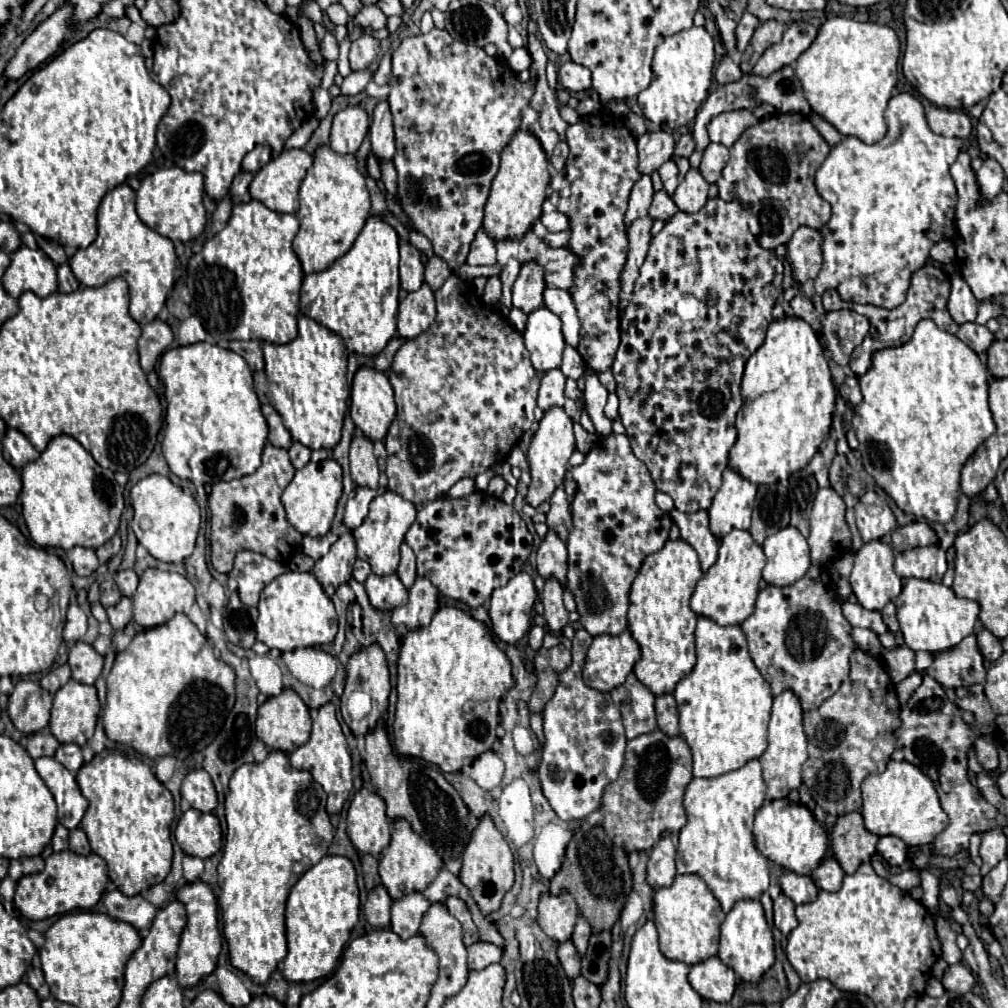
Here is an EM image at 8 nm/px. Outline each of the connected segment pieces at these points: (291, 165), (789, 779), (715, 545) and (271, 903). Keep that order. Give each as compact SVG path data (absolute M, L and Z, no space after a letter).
M303 149L283 151L277 159L271 159L265 167L255 173L255 179L249 185L253 199L261 201L265 207L277 213L297 213L299 211L299 185L307 175L307 169L313 165L313 157Z
M783 691L779 697L775 697L771 719L769 719L769 733L767 733L769 747L759 759L763 779L767 783L767 799L769 801L787 797L789 791L799 789L803 783L801 763L805 763L805 759L807 759L807 737L805 737L801 719L803 719L803 711L801 711L799 699L791 691Z
M673 509L669 515L675 521L675 525L679 527L681 539L687 541L697 551L701 569L705 573L717 561L717 549L719 549L719 541L709 531L707 511L701 509L695 513L683 513L683 511Z
M271 751L263 763L241 765L231 781L225 797L227 833L223 859L219 871L219 909L223 921L223 935L229 945L231 965L247 973L253 983L263 985L287 955L285 907L289 889L299 877L321 857L327 855L333 841L333 827L325 811L325 791L313 781L309 771L297 771L289 765L289 759L281 751Z

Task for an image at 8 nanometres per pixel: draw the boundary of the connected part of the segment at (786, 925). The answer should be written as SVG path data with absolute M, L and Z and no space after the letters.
M779 895L773 903L775 909L775 927L783 933L789 935L795 927L797 927L797 919L795 919L795 903L787 897L787 895Z

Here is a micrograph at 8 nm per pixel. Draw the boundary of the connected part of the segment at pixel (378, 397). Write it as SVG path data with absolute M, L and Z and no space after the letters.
M361 367L351 385L351 419L369 441L383 441L395 419L395 401L389 379Z

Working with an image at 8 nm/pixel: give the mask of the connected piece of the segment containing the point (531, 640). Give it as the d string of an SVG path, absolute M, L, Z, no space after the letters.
M532 626L528 633L528 644L534 650L538 651L543 644L546 631L541 626Z

